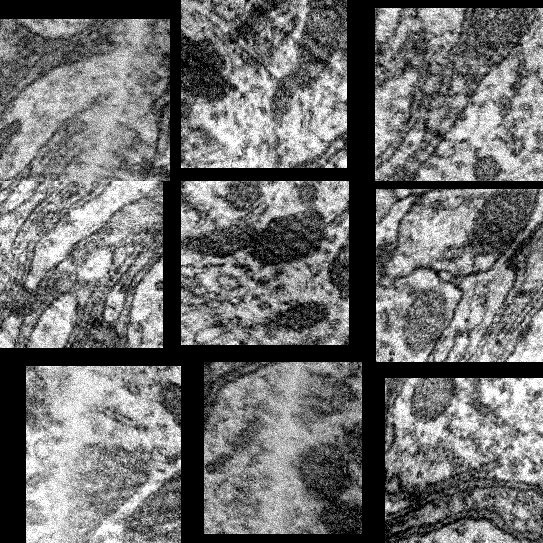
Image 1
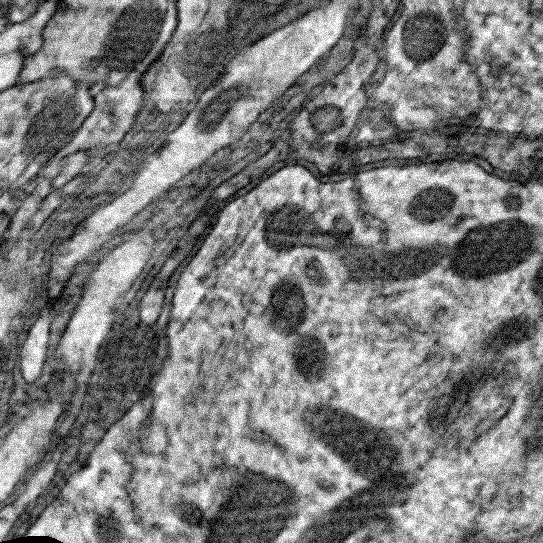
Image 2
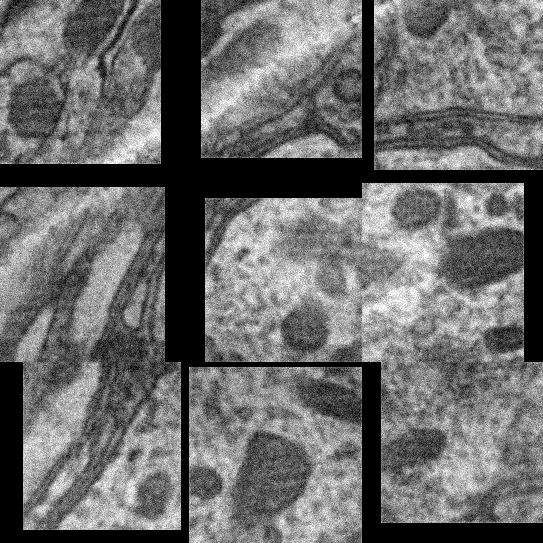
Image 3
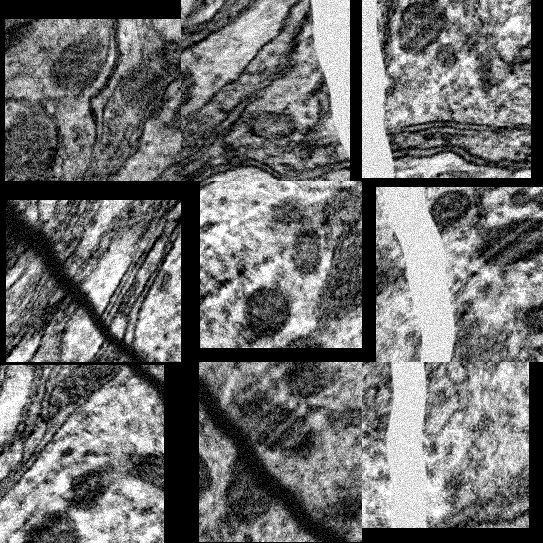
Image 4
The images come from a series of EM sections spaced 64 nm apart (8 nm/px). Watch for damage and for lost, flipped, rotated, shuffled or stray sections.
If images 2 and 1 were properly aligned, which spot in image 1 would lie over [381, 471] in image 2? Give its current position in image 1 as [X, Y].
[194, 82]

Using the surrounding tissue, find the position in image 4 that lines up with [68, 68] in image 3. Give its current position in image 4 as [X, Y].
[58, 112]

